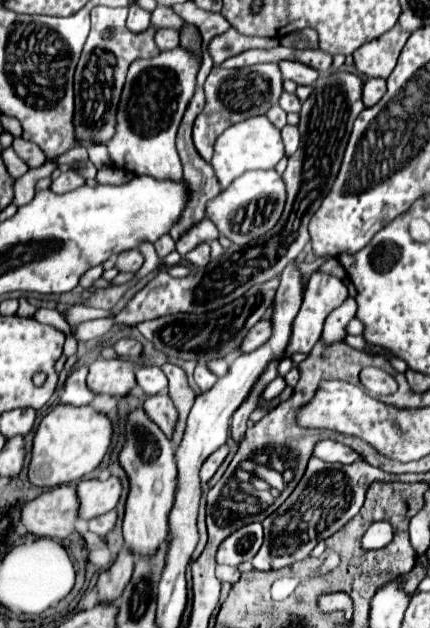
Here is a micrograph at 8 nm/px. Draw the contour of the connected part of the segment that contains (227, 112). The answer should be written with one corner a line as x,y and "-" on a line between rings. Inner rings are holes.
275,62
255,64
255,66
241,68
241,70
225,70
221,66
215,66
211,70
209,78
205,80
207,104
193,124
193,144
199,152
199,156
205,162
211,162
213,144
215,144
217,136
223,130
227,130
231,124
237,124
251,116
267,114
267,110
279,102
281,92
283,92
283,76
-
229,80
231,80
231,84
229,84

